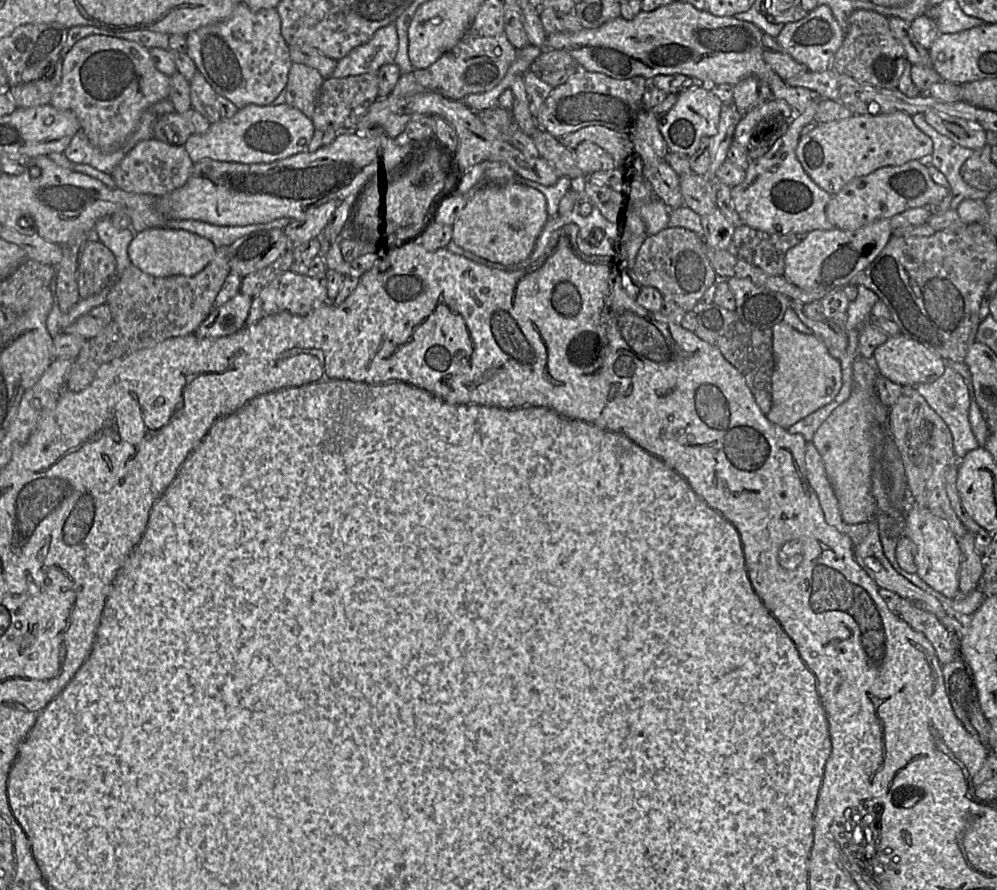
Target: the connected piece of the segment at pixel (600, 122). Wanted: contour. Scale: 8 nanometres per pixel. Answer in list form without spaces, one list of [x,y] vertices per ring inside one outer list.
[[[579,70],[565,83],[553,88],[534,118],[542,129],[556,138],[588,126],[603,126],[617,132],[629,133],[648,87],[648,80],[642,77],[617,80],[604,74]]]

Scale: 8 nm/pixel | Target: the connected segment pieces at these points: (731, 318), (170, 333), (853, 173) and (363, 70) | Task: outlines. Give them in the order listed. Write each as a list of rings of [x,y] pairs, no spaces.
[[[712,304],[698,313],[695,335],[717,348],[724,358],[744,377],[763,414],[771,409],[771,379],[775,368],[772,350],[772,328],[752,328],[744,324],[735,311]]]
[[[219,248],[214,259],[203,270],[190,276],[154,277],[130,264],[107,295],[106,304],[111,311],[109,324],[85,341],[63,389],[79,392],[91,384],[103,364],[168,338],[193,334],[217,306],[217,296],[230,273],[231,264],[226,248]]]
[[[904,112],[880,115],[853,115],[850,118],[817,124],[801,135],[797,159],[806,173],[823,190],[837,194],[849,182],[883,168],[909,161],[926,161],[933,152],[933,142]]]
[[[394,23],[377,30],[366,43],[354,48],[336,61],[332,78],[377,74],[386,64],[392,64],[398,50],[398,35]]]

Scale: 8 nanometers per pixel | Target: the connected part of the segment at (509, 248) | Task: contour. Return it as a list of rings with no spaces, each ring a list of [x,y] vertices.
[[[518,182],[474,187],[463,195],[465,195],[467,203],[452,224],[451,241],[460,248],[487,260],[480,264],[493,269],[511,270],[524,262],[533,251],[537,237],[550,218],[545,196],[538,190]]]

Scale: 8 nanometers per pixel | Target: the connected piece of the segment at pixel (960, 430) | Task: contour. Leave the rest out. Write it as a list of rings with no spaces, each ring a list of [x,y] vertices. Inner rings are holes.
[[[945,365],[945,371],[938,379],[932,383],[918,384],[916,390],[948,426],[957,458],[961,459],[970,451],[981,447],[969,422],[969,410],[973,401],[972,388],[966,385],[958,372]]]

